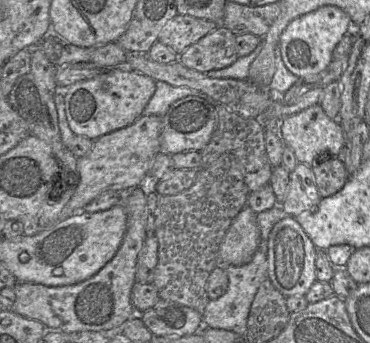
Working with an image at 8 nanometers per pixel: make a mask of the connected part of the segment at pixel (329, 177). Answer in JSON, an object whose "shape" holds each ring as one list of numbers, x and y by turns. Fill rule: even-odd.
{"shape":[[326,158,312,167,315,183,321,198,329,197,340,191,350,178,344,162,340,158]]}

